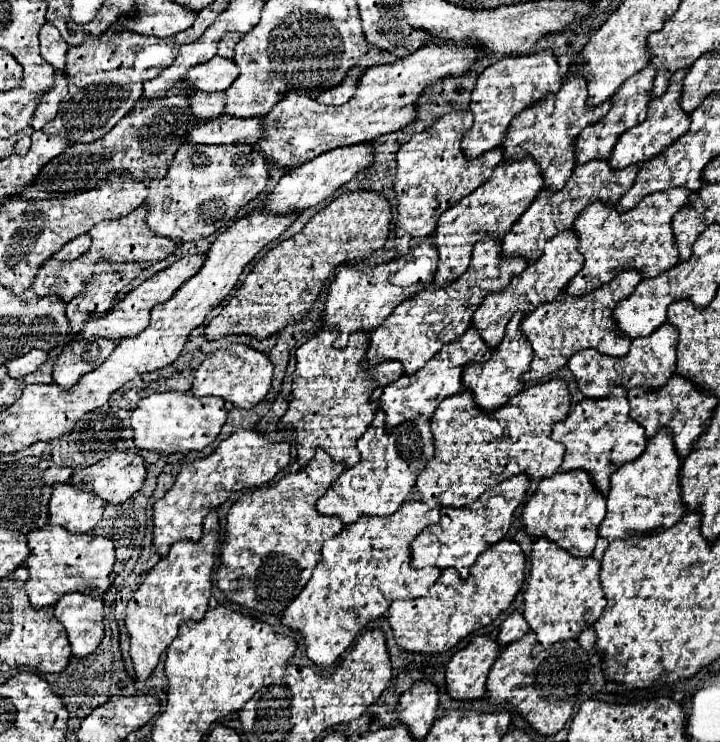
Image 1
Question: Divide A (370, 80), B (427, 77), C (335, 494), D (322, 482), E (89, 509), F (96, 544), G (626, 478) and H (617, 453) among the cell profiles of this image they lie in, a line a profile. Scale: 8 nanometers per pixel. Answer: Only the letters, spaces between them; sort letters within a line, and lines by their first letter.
A B
C
D
E
F
G
H

